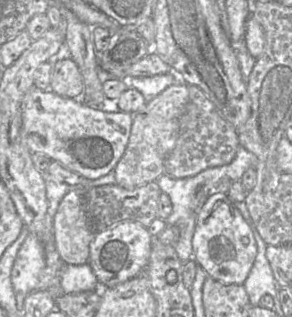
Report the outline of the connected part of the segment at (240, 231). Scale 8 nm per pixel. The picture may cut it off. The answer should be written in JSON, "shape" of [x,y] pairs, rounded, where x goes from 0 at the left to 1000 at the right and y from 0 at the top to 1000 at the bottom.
{"shape":[[[774,609],[726,612],[678,666],[658,779],[671,830],[712,871],[777,899],[829,899],[880,804],[863,726]]]}

